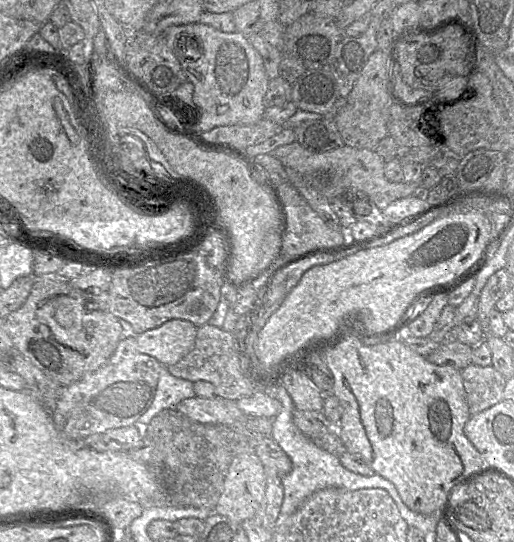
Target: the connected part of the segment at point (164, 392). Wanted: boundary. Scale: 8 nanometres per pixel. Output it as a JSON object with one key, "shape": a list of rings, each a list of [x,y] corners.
{"shape":[[[163,367],[153,402],[135,425],[145,428],[162,410],[176,409],[177,404],[182,400],[195,397],[193,387],[193,382],[175,377],[170,374],[167,367]]]}

